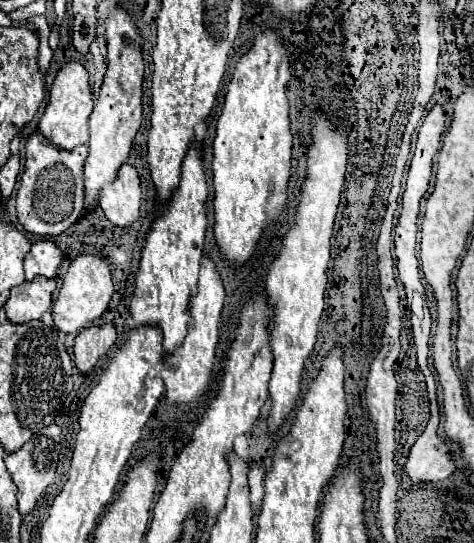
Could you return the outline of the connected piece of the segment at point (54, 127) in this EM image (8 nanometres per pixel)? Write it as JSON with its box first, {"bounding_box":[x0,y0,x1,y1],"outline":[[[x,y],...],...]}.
{"bounding_box":[39,60,93,150],"outline":[[[77,60],[65,62],[53,80],[49,104],[45,108],[45,114],[41,116],[41,122],[39,122],[39,132],[45,134],[55,146],[71,150],[71,148],[85,144],[89,140],[87,120],[89,120],[91,110],[93,110],[93,94],[89,88],[89,74],[87,74],[85,66]]]}

